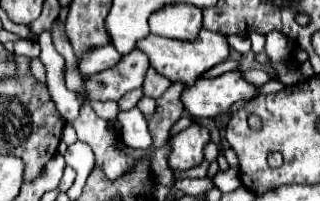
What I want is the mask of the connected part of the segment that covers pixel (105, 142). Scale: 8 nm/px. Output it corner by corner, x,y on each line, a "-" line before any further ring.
81,106
81,112
71,122
71,126
75,128
77,138
93,148
95,166
103,168
109,180
119,178
125,170
131,168
133,158
125,156
121,150
115,148
119,144
119,138
107,132
107,122
101,120
91,106

